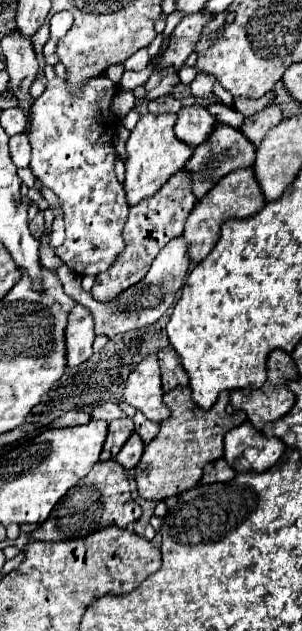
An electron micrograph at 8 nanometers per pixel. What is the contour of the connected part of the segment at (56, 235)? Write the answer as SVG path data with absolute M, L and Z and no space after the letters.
M58 214L58 216L54 218L54 228L52 228L50 246L52 246L52 248L58 248L62 242L64 242L64 222L62 222L62 216Z

